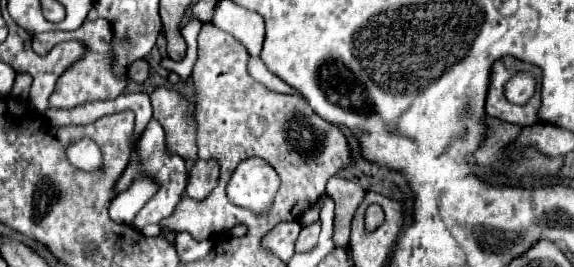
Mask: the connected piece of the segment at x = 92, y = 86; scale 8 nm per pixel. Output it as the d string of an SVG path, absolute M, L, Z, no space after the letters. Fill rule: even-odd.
M102 18L96 20L86 20L77 30L73 32L63 32L63 30L53 30L53 32L43 32L33 36L33 50L39 56L49 54L49 50L65 40L79 40L87 44L86 55L81 61L77 61L73 66L70 66L60 76L57 81L54 93L50 96L51 107L54 108L73 108L85 102L93 102L93 100L109 100L109 98L117 98L119 94L125 92L127 88L127 76L115 76L113 70L113 46L111 46L111 38L113 30L110 23Z

